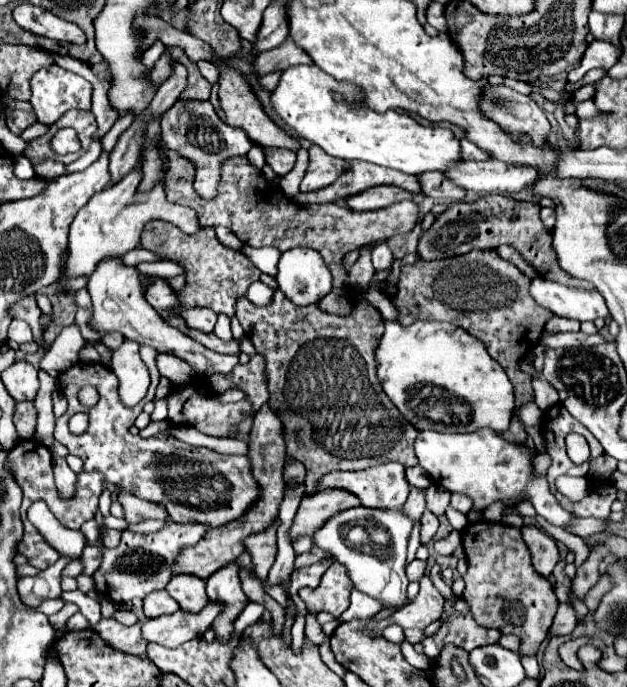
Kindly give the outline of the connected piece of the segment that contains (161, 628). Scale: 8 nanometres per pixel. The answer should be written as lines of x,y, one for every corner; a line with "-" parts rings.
207,603
207,607
199,613
189,615
189,611
177,611
173,615
161,615
157,619
147,619
143,623
143,637
147,641
159,643
163,647
179,647
185,641
191,641
203,635
213,619
221,615
221,603

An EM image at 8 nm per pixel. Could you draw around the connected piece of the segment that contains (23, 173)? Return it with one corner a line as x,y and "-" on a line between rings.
19,155
15,159
15,165
13,165
13,175
17,179
31,179
31,177
35,177
35,169
33,169
33,165
31,165
31,161
27,157

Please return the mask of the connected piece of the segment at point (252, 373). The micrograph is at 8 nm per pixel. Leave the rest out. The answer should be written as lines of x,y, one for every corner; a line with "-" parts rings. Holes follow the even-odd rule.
255,355
247,365
237,365
229,375
221,377
209,377
209,387
215,393
223,393
227,389
241,389
247,399
251,399
253,405
253,415
261,405
267,403
269,393
267,393
267,383
263,375
263,357
-
239,367
245,367
247,373
239,373

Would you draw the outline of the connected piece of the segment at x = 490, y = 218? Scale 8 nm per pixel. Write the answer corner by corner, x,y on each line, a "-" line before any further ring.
485,195
471,203
451,203
445,213
441,213
435,223
421,233
417,253
421,259
445,259
469,253
473,249
495,249
499,245
511,245
515,247
521,257
537,269
539,277
545,277
549,281
557,281
567,287
581,287
591,289
593,285
587,281
573,279
571,275
565,275
557,263
555,249
551,245
551,231
547,231
539,219
539,205
529,201
515,201
505,195

